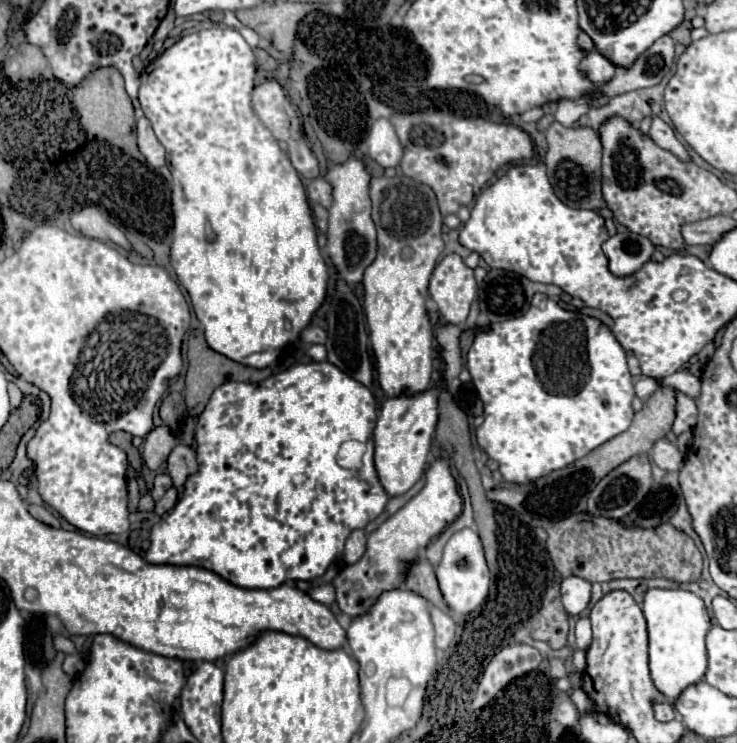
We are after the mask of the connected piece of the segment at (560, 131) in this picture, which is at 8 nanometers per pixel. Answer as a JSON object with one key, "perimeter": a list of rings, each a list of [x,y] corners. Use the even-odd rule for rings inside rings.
{"perimeter":[[[552,122],[546,130],[548,152],[544,158],[550,184],[556,196],[570,208],[588,208],[600,210],[606,208],[606,200],[602,196],[602,144],[594,130],[590,128],[566,128],[558,122]]]}

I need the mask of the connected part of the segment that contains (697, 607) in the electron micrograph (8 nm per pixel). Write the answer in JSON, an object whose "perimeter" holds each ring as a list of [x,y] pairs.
{"perimeter":[[[652,588],[644,596],[642,612],[648,622],[652,680],[668,700],[676,700],[686,686],[702,680],[702,676],[706,674],[704,638],[712,626],[708,610],[704,606],[704,600],[690,590]]]}

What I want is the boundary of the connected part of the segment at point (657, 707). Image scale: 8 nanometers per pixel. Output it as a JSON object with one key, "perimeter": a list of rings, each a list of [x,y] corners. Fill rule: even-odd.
{"perimeter":[[[654,704],[654,714],[656,714],[658,722],[670,722],[670,720],[676,718],[670,704]]]}

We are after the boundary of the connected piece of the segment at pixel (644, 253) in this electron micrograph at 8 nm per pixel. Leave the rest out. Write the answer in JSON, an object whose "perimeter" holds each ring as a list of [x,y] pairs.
{"perimeter":[[[622,232],[608,238],[602,250],[610,260],[610,272],[614,272],[616,276],[628,276],[652,258],[654,244],[648,238],[638,236],[634,232]]]}

